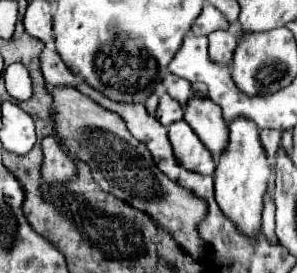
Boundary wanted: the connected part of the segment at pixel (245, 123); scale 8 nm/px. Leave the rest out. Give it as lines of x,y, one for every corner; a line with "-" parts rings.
244,116
234,118
228,124
228,144
218,156
216,172
214,172
214,188
216,188
216,202
220,210
248,236
260,232
262,220
262,198
268,186
270,166
266,162
266,150
260,142
258,126

